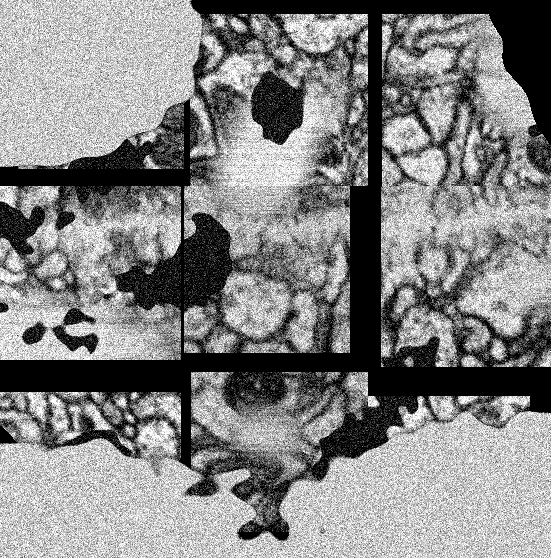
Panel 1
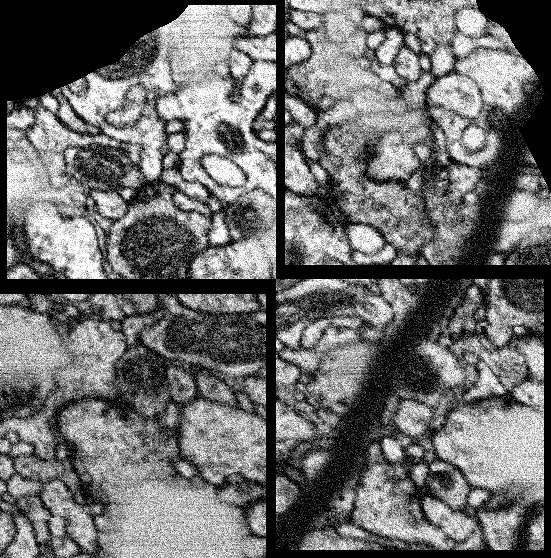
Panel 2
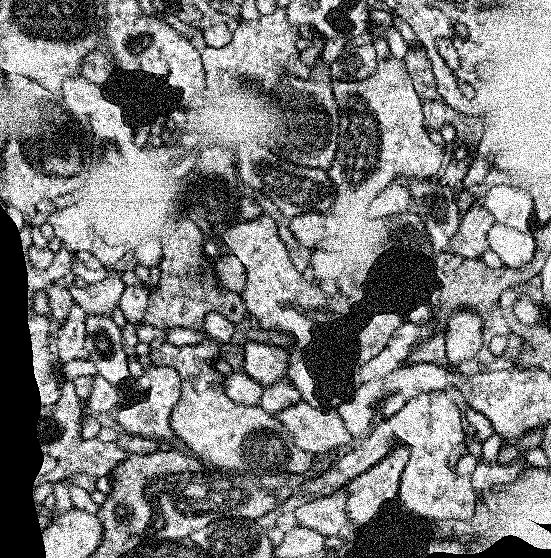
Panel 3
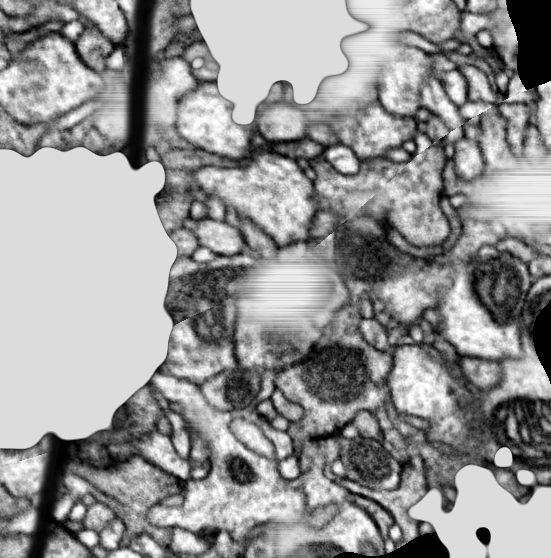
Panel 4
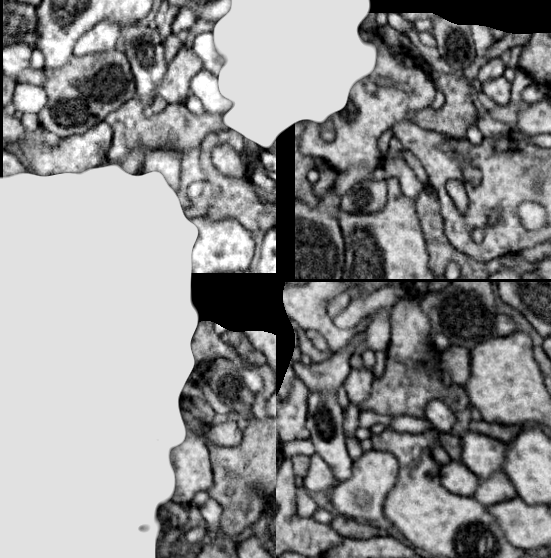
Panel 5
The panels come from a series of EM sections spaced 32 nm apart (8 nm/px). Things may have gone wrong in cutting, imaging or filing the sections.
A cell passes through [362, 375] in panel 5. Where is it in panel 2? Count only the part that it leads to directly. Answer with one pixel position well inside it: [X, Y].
[57, 497]

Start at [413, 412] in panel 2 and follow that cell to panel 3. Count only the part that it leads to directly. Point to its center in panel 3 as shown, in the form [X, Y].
[463, 337]

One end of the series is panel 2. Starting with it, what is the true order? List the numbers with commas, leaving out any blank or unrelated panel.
2, 4, 1, 3, 5

